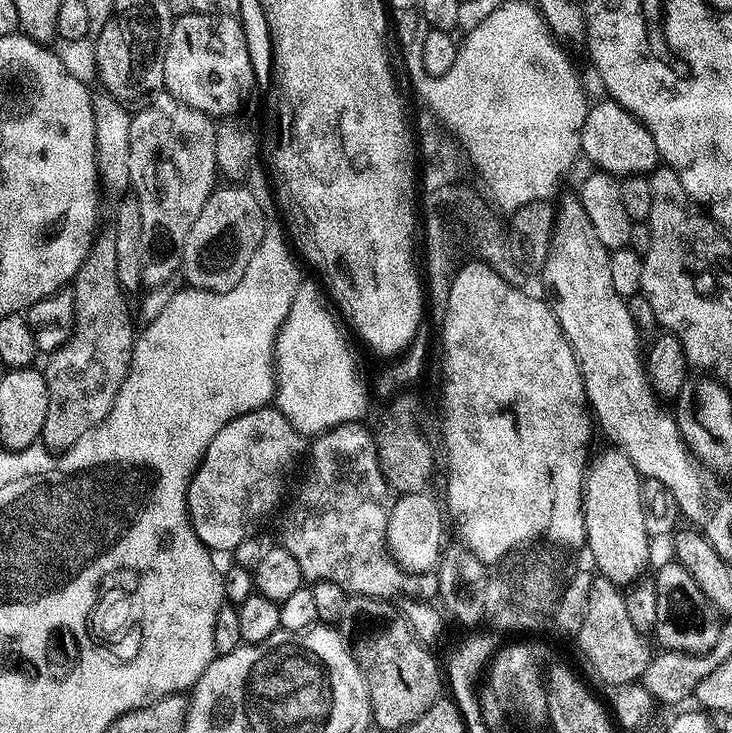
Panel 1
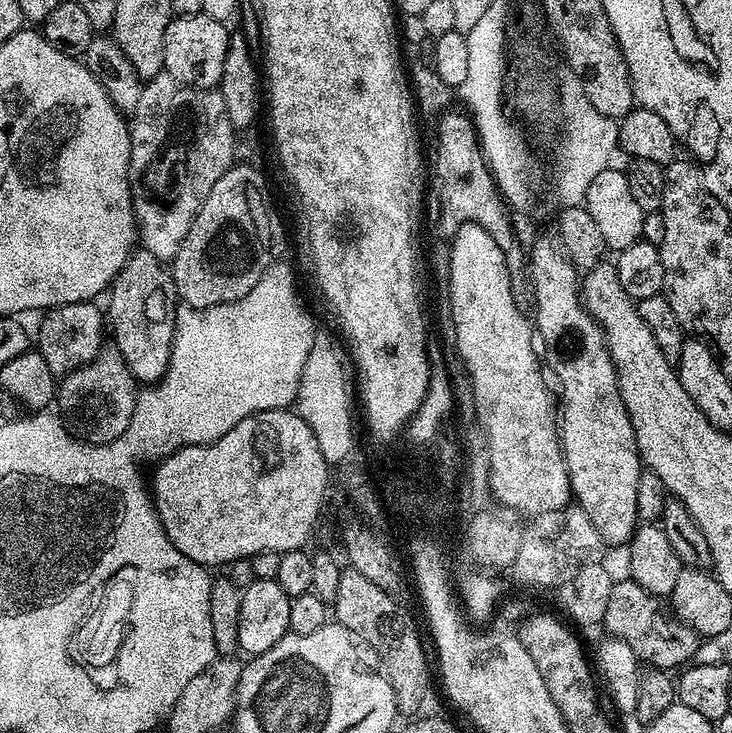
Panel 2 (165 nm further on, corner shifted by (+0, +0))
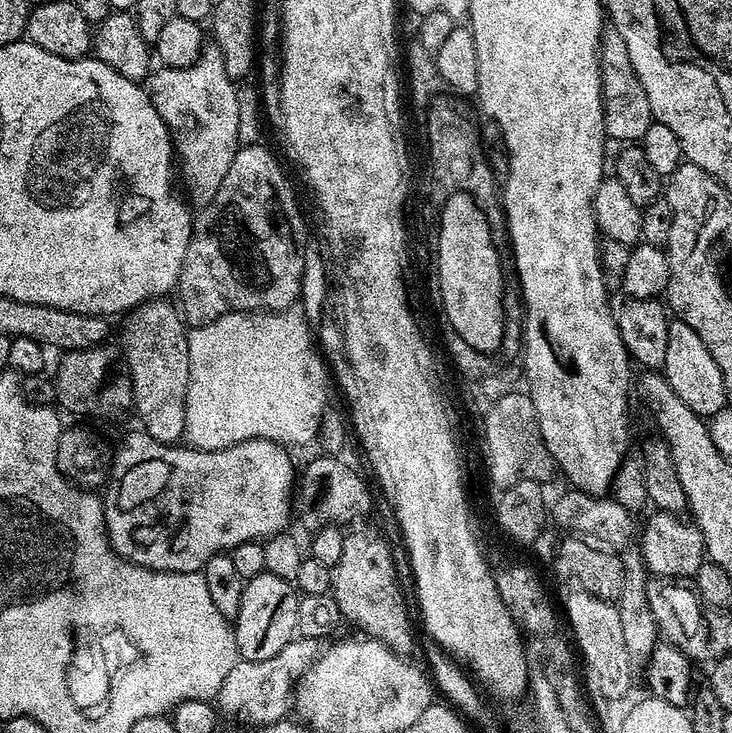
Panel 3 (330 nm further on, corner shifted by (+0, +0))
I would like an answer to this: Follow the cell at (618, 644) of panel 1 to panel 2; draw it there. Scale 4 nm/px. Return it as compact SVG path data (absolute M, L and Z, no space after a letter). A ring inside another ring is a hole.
M631 578L617 579L610 590L610 598L606 602L603 631L614 640L626 642L630 650L634 650L637 661L653 668L665 670L679 669L687 665L696 655L696 647L700 645L701 637L696 631L681 624L667 611L660 609L661 601L652 596L638 582Z

